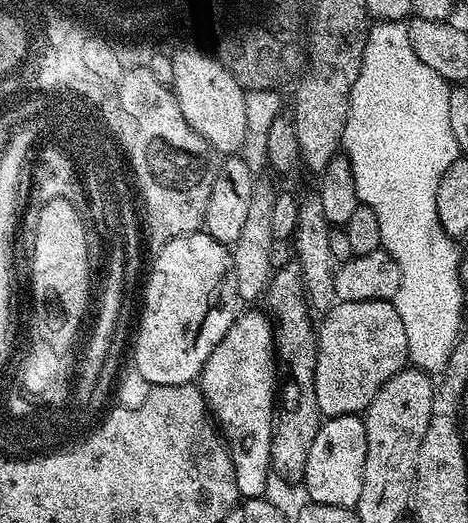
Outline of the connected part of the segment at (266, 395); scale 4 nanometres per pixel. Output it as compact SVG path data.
M256 307L248 309L249 313L241 312L237 316L236 322L230 327L230 331L226 331L226 335L222 339L222 343L218 343L218 347L214 347L214 351L210 351L210 359L206 359L204 370L200 372L198 384L200 390L204 393L204 401L208 405L209 414L218 426L219 432L222 434L227 446L228 453L232 457L234 463L234 483L238 483L238 491L241 498L263 498L268 492L268 477L273 476L272 460L270 459L270 451L272 450L272 431L274 428L274 410L278 405L278 362L276 359L276 338L274 336L274 326L267 312L259 313Z

